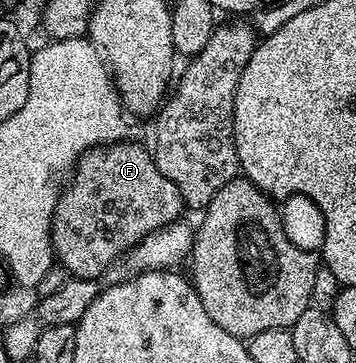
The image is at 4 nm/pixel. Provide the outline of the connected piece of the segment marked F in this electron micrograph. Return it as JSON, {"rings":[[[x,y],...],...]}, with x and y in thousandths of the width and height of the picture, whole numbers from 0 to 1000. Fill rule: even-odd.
{"rings":[[[360,394],[298,397],[233,419],[197,477],[202,499],[166,521],[146,592],[146,700],[194,763],[278,774],[348,697],[447,628],[497,614],[508,603],[506,584],[520,581],[500,512],[444,468],[435,427],[393,397]]]}

